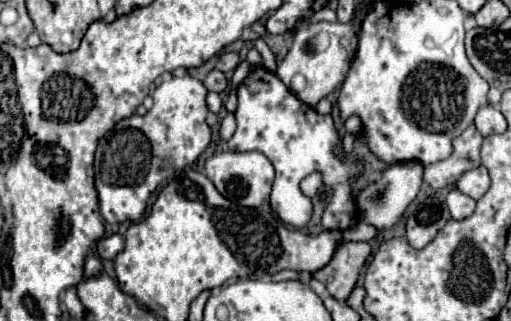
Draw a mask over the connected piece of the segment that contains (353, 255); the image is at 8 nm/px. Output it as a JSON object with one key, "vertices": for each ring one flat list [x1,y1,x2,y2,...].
{"vertices":[[342,242,336,248,330,264,326,264,326,268,320,268,312,276,322,280,336,300,346,300,356,286,358,274,366,264,370,252,372,248,368,242]]}

